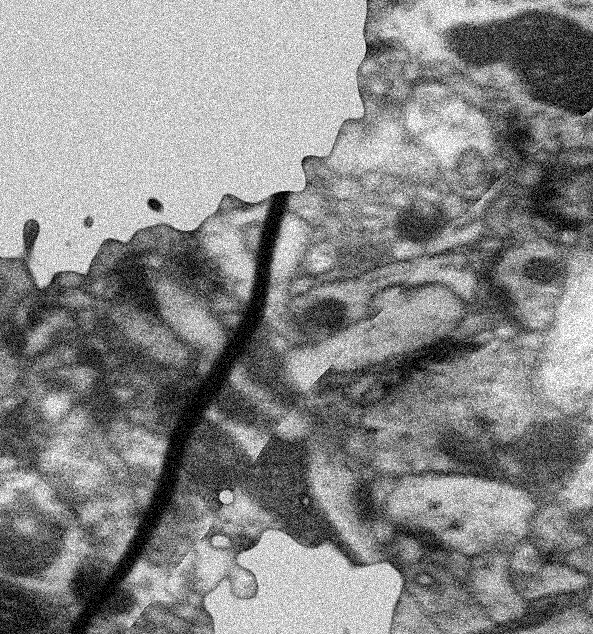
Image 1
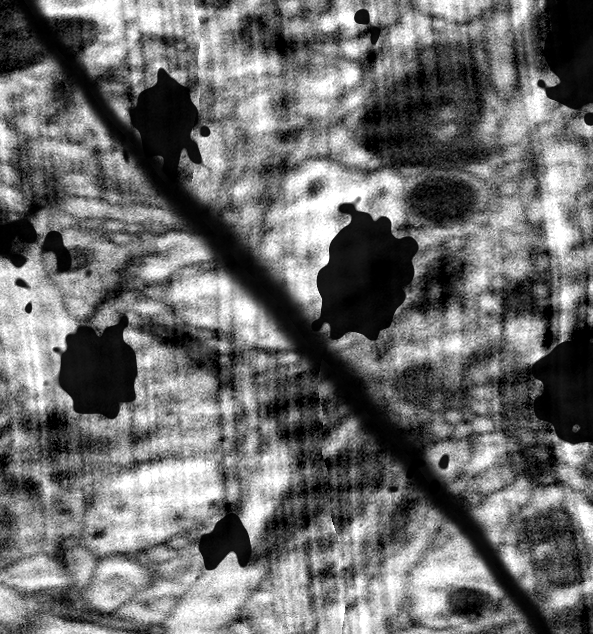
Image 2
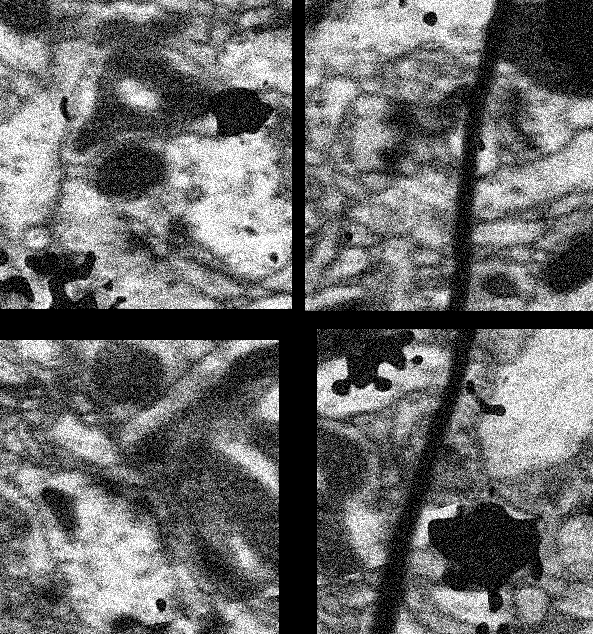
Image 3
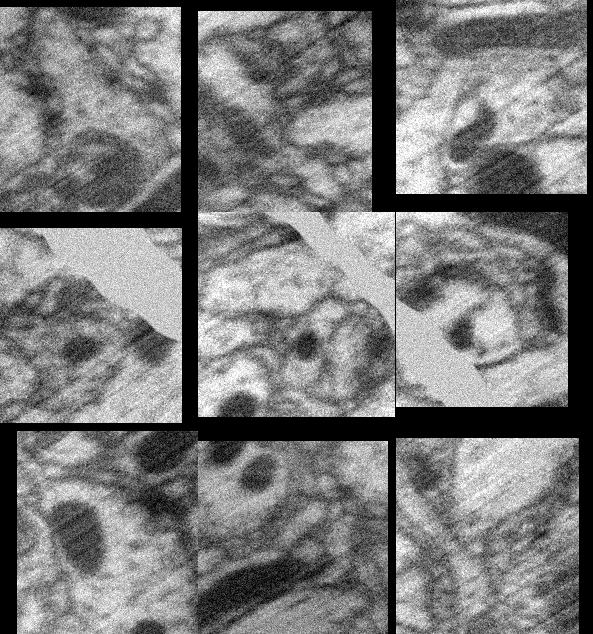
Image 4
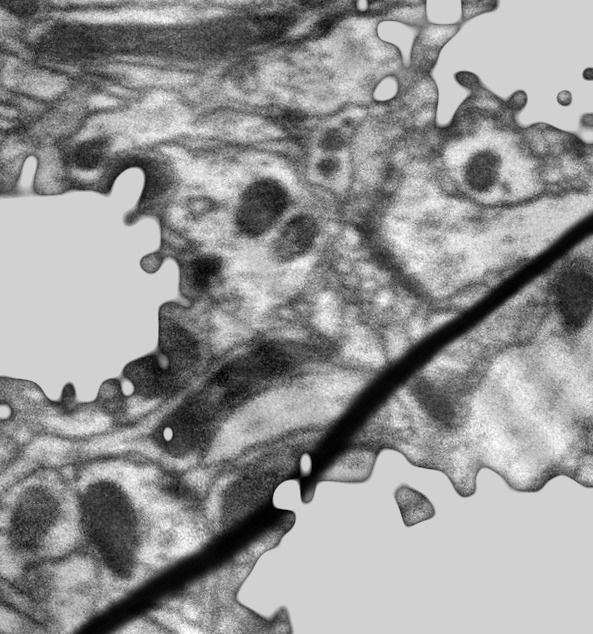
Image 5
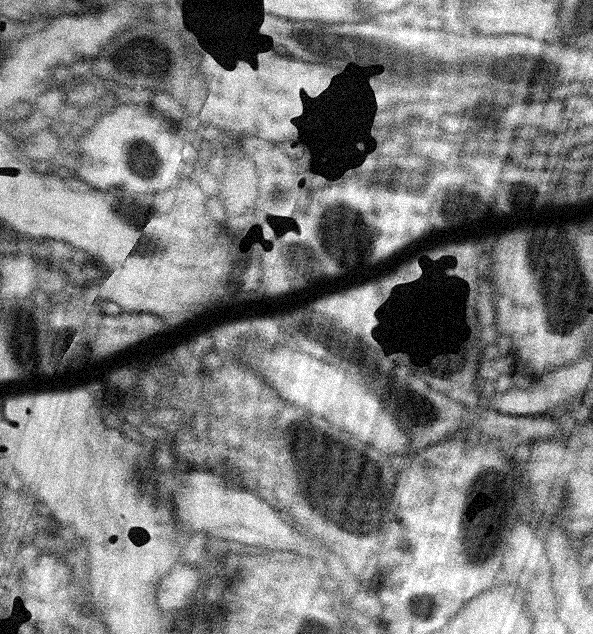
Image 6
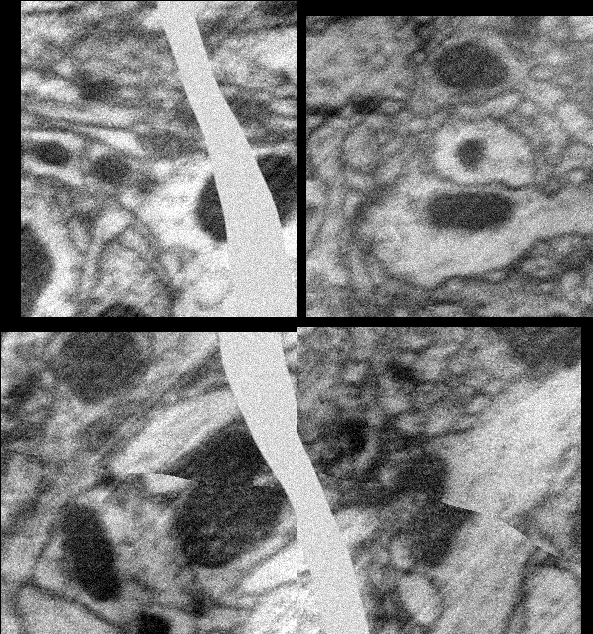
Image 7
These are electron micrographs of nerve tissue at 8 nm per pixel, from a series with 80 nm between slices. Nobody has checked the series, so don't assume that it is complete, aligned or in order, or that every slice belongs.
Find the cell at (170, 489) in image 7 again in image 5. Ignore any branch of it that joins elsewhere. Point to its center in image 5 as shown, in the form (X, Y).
(326, 400)

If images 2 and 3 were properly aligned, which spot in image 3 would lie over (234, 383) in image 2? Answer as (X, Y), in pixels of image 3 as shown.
(406, 439)

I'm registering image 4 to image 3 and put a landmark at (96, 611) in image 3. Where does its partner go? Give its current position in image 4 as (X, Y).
(108, 621)

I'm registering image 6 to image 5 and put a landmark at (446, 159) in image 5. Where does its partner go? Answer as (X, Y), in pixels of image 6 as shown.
(174, 154)

